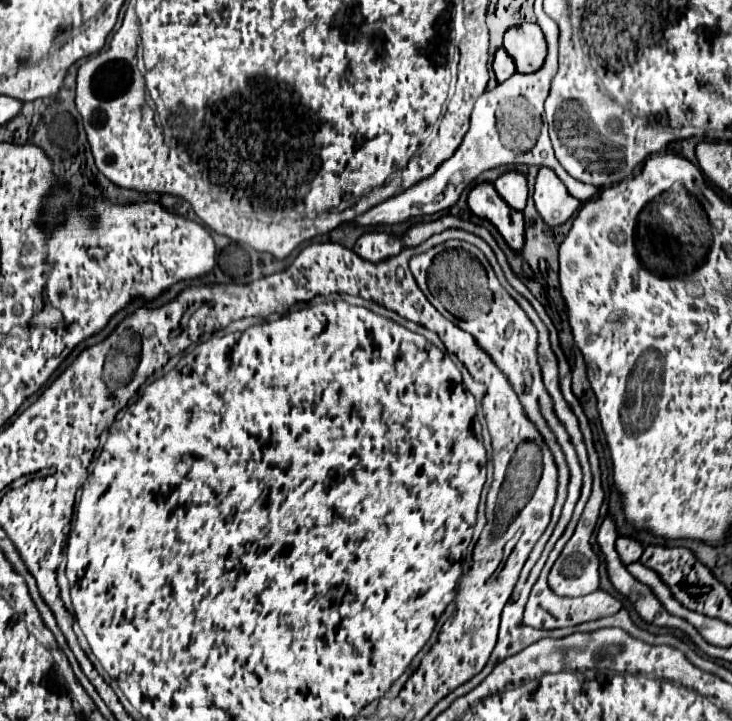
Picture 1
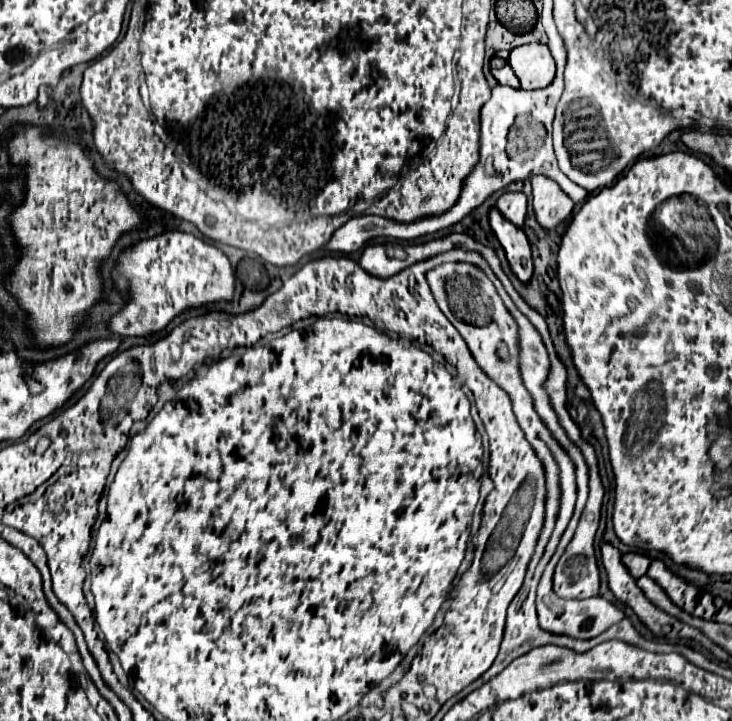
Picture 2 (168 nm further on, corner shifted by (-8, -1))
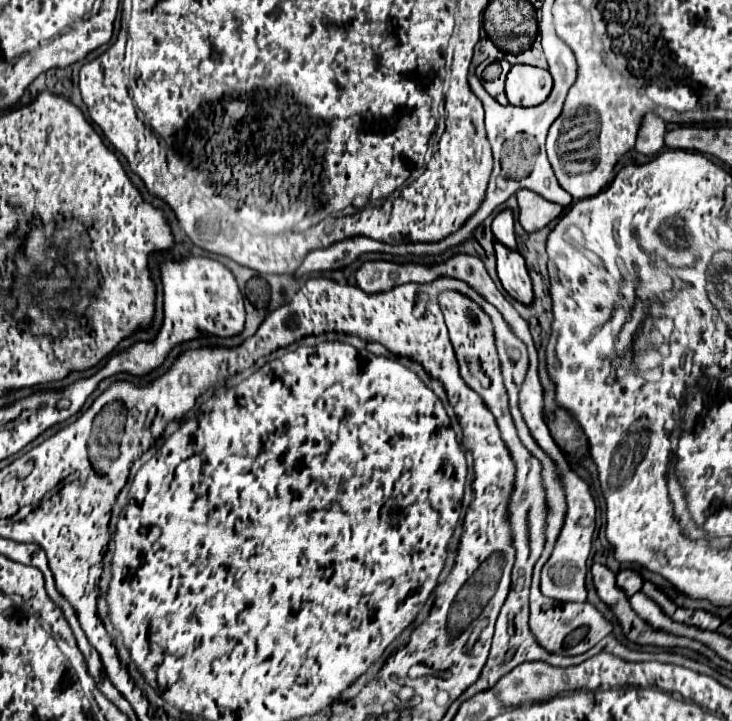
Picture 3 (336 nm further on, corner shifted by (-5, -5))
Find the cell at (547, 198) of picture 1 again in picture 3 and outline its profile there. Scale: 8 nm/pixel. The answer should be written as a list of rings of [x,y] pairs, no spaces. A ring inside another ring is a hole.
[[[519,190],[517,202],[519,202],[519,222],[525,228],[525,232],[537,232],[545,228],[563,212],[563,206],[549,202],[531,190]]]

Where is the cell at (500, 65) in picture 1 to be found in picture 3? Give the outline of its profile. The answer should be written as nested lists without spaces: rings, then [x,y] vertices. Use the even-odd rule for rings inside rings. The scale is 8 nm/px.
[[[509,66],[503,68],[503,72],[501,72],[501,76],[499,76],[497,80],[493,80],[493,82],[483,82],[485,90],[487,90],[493,98],[497,98],[499,102],[503,102],[503,104],[507,104],[507,96],[505,96],[505,74],[507,74],[507,70],[509,70]]]

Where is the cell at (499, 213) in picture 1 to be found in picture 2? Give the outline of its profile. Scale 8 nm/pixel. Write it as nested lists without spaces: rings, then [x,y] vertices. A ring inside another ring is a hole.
[[[496,208],[490,212],[490,226],[506,252],[512,272],[518,276],[520,282],[528,284],[532,278],[532,252],[530,244],[524,240],[524,232],[514,224],[506,222],[506,218],[502,218]]]

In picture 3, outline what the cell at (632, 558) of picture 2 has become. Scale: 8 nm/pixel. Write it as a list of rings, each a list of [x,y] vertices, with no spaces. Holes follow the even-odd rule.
[[[627,568],[627,570],[621,570],[621,572],[617,574],[617,586],[619,586],[621,590],[625,590],[625,594],[629,596],[629,594],[635,594],[635,592],[641,590],[643,578],[639,576],[639,572]]]

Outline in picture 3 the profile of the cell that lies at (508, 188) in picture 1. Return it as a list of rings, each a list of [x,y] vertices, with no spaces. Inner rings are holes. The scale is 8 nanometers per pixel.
[[[511,208],[501,210],[501,212],[493,218],[493,224],[491,224],[495,238],[497,238],[501,244],[505,244],[507,248],[511,248],[511,250],[515,250],[515,230],[513,230],[513,224],[515,224],[515,222],[513,222],[513,210],[511,210]]]

